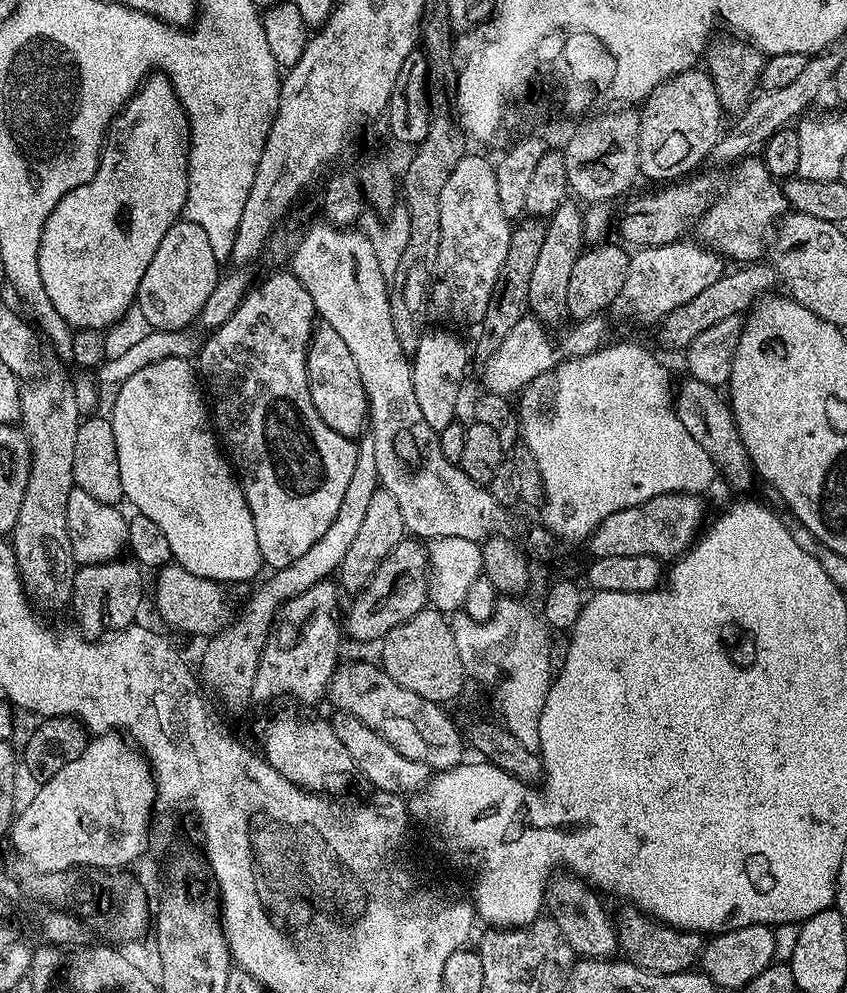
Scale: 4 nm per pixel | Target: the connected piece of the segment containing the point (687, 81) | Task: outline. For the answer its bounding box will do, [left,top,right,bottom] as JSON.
[639,66,722,182]

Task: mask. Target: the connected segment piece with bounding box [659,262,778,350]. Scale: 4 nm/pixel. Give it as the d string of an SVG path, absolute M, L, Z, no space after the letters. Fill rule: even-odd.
M748 262L737 268L740 268L737 272L725 271L723 276L710 282L710 286L706 286L706 290L701 290L694 298L690 298L690 302L682 302L680 306L670 310L667 316L663 317L662 323L659 325L659 327L661 326L660 340L666 347L687 349L688 343L698 334L702 334L702 330L723 320L732 320L735 312L747 313L761 294L775 289L772 287L778 284L776 269L767 263Z

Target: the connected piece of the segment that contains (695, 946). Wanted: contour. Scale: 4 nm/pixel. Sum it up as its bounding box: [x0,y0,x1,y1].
[615,906,702,974]

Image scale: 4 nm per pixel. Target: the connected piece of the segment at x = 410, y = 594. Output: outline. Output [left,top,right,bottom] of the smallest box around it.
[346,538,429,641]

